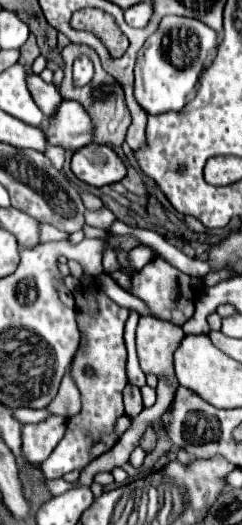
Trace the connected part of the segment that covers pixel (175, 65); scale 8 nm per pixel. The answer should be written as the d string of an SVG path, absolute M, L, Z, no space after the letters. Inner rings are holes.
M165 16L159 22L157 32L145 40L137 60L141 78L137 78L135 82L135 100L139 102L139 106L151 116L181 110L187 104L187 96L195 90L197 80L205 70L205 60L215 46L217 32L205 26L201 20L185 16Z

